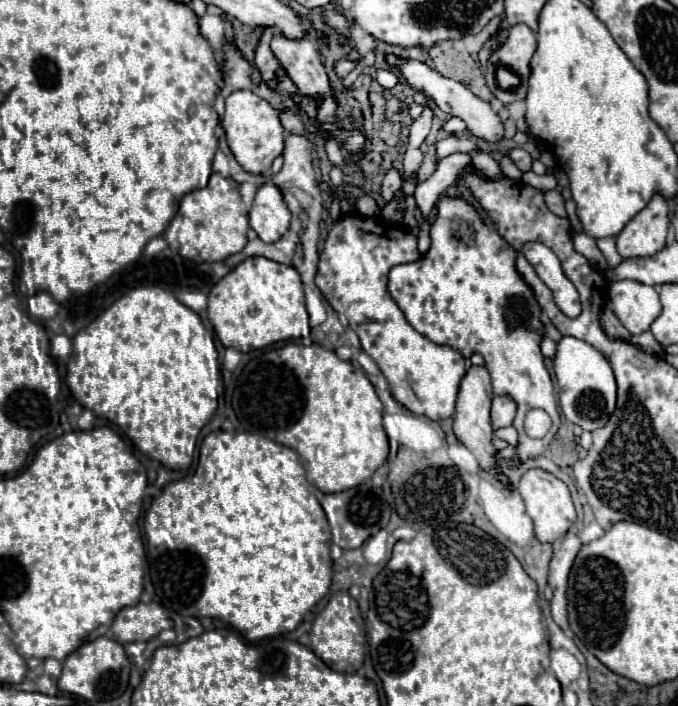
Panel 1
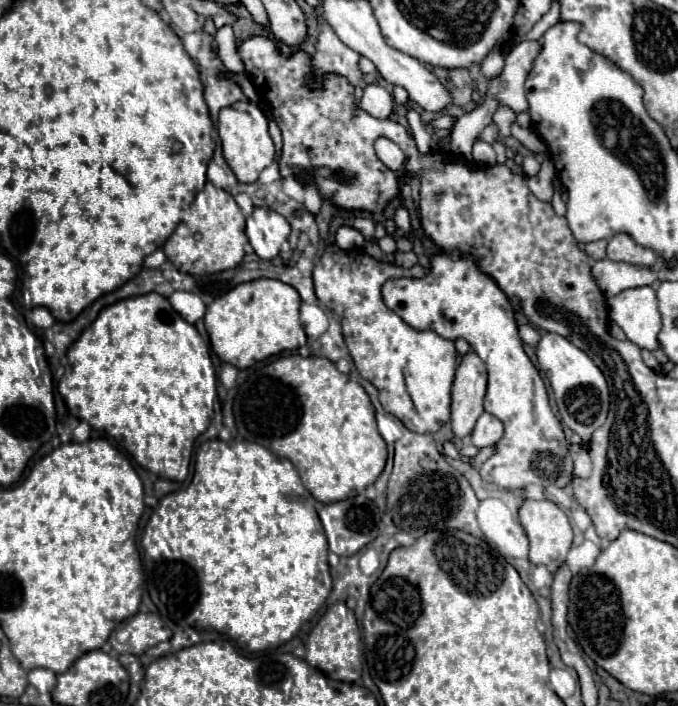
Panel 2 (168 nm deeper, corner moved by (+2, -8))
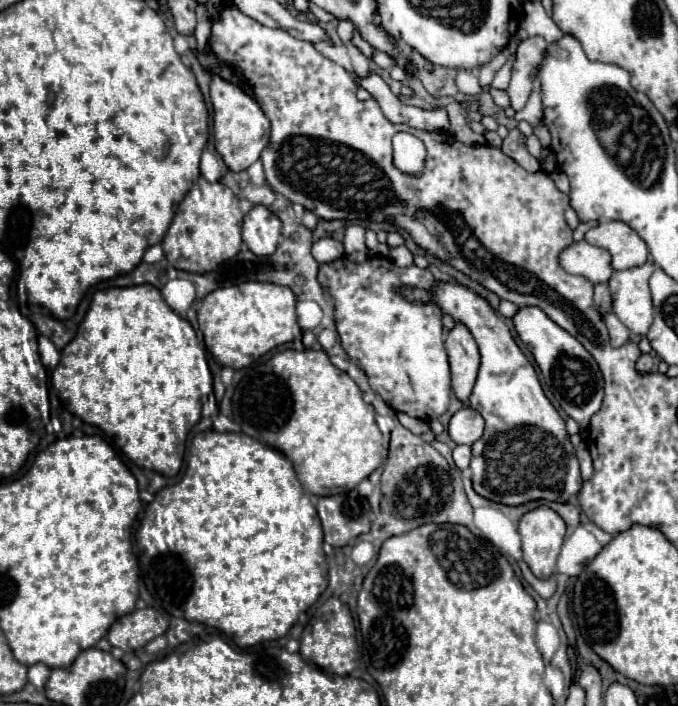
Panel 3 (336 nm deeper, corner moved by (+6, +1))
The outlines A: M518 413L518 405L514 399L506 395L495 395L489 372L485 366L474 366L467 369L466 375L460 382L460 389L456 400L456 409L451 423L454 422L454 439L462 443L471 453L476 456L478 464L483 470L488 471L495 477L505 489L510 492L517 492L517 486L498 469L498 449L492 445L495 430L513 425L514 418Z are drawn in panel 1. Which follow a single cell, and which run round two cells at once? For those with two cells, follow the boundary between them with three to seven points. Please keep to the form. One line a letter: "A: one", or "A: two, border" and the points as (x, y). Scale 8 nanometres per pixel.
A: two, border (495, 395), (491, 399), (490, 405), (490, 423), (495, 429)

